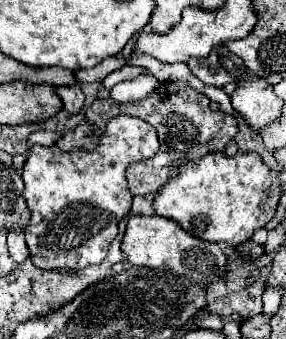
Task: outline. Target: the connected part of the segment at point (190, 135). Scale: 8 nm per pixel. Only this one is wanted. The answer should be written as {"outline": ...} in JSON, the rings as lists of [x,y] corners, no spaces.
{"outline":[[[163,82],[151,96],[147,96],[145,100],[139,100],[139,102],[117,104],[111,98],[97,98],[91,104],[91,108],[87,108],[85,122],[101,124],[101,128],[105,128],[109,118],[127,114],[127,116],[141,118],[157,128],[159,140],[161,140],[159,152],[153,158],[135,162],[127,168],[127,182],[129,182],[131,194],[145,196],[145,194],[157,192],[173,176],[177,176],[183,162],[193,162],[207,154],[223,152],[225,144],[235,138],[235,134],[239,132],[235,118],[225,112],[213,112],[209,108],[209,102],[211,100],[205,94],[199,94],[197,90],[189,88],[185,82]]]}

